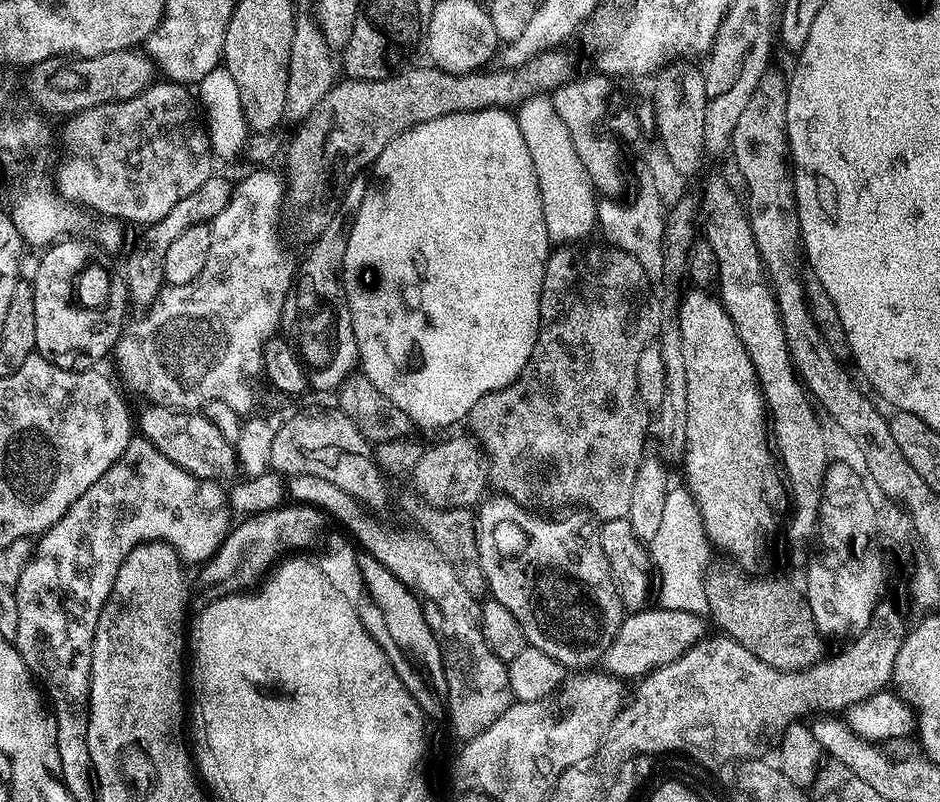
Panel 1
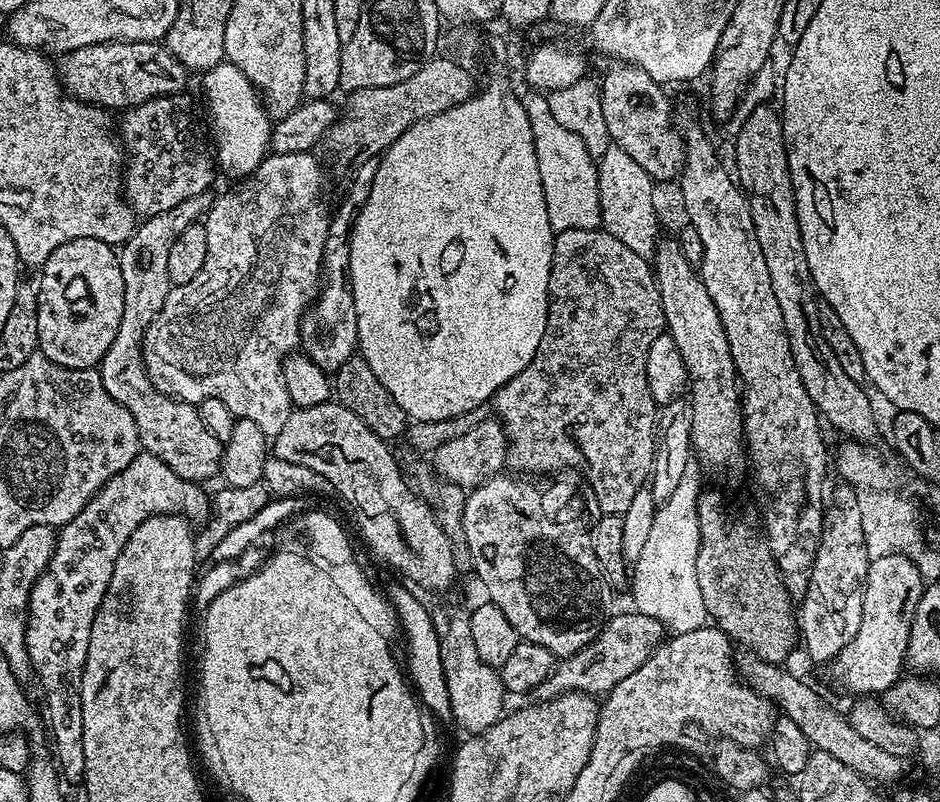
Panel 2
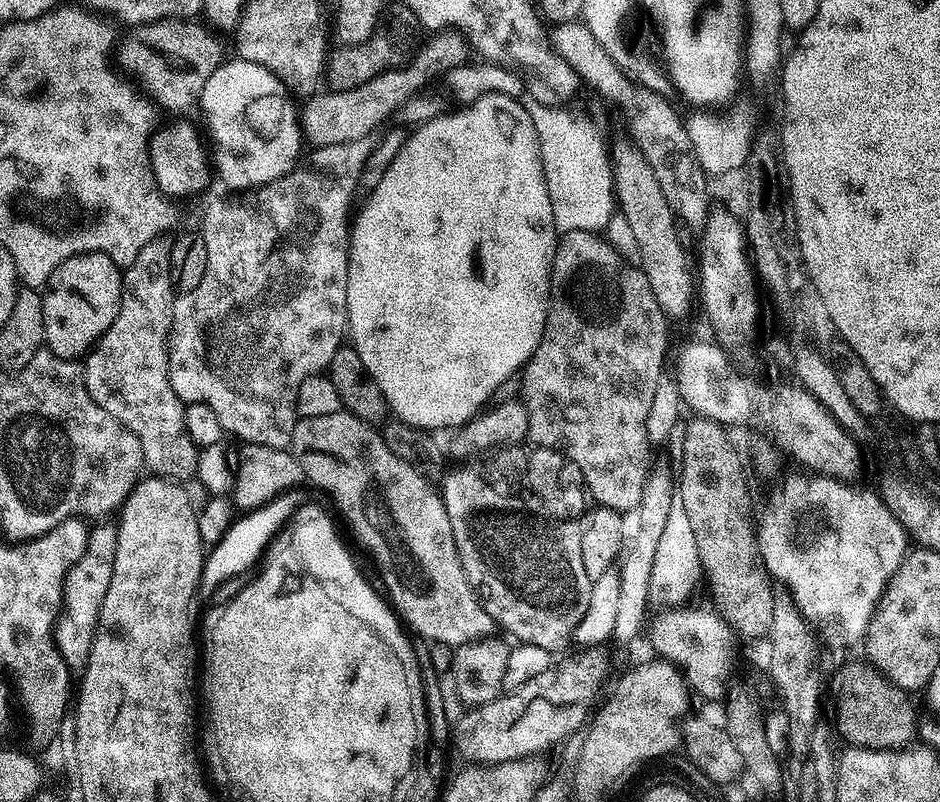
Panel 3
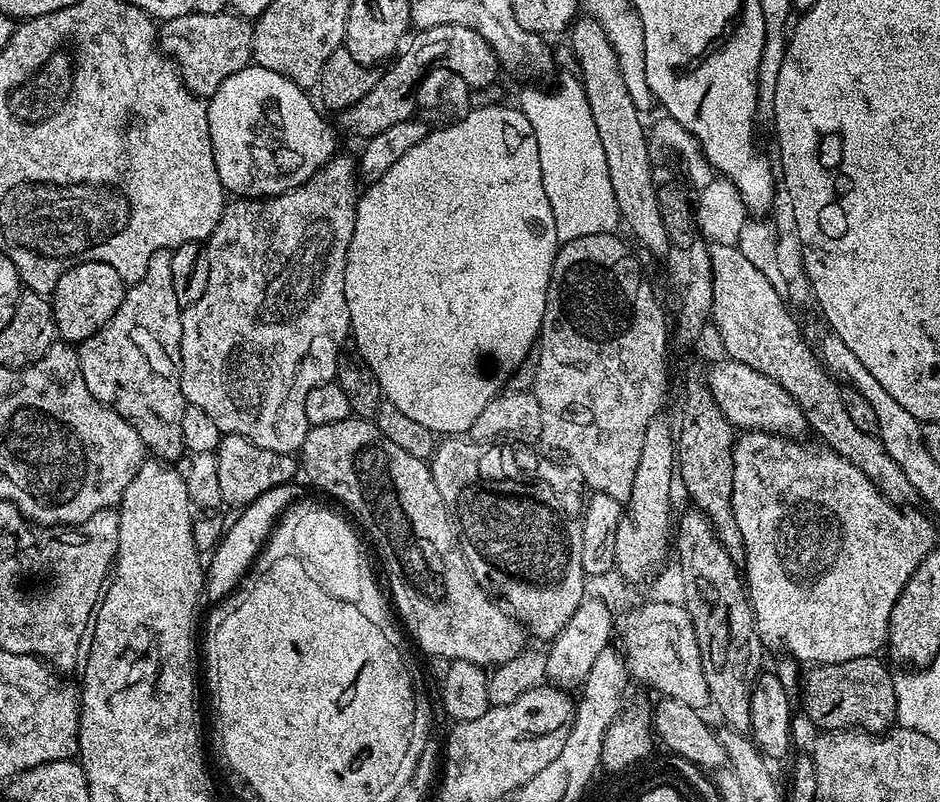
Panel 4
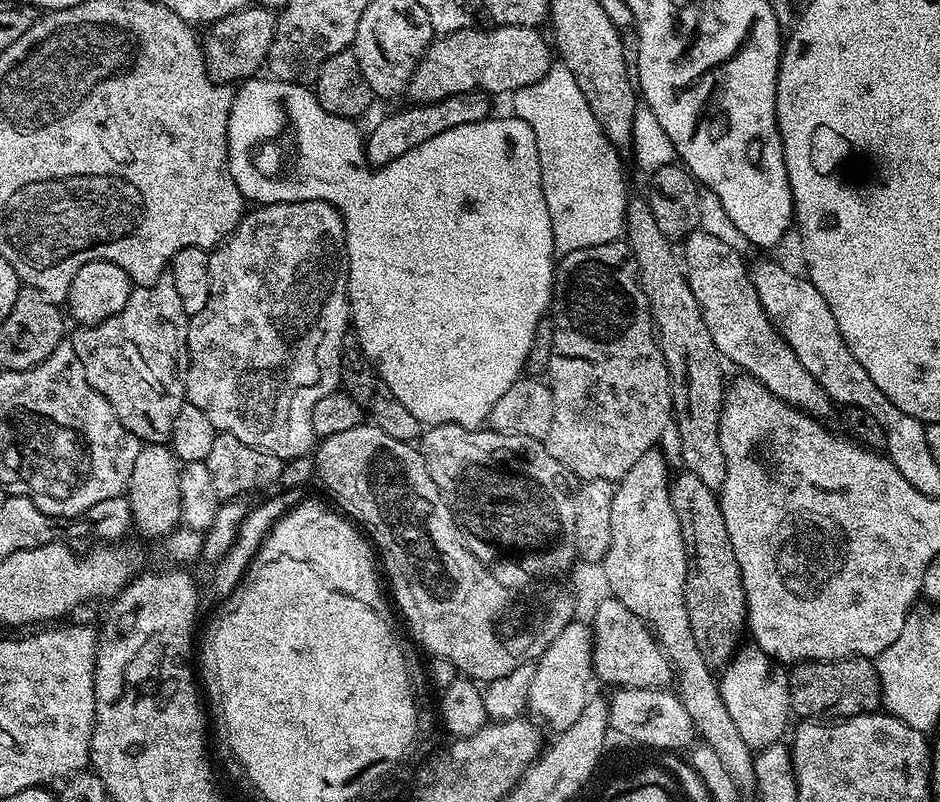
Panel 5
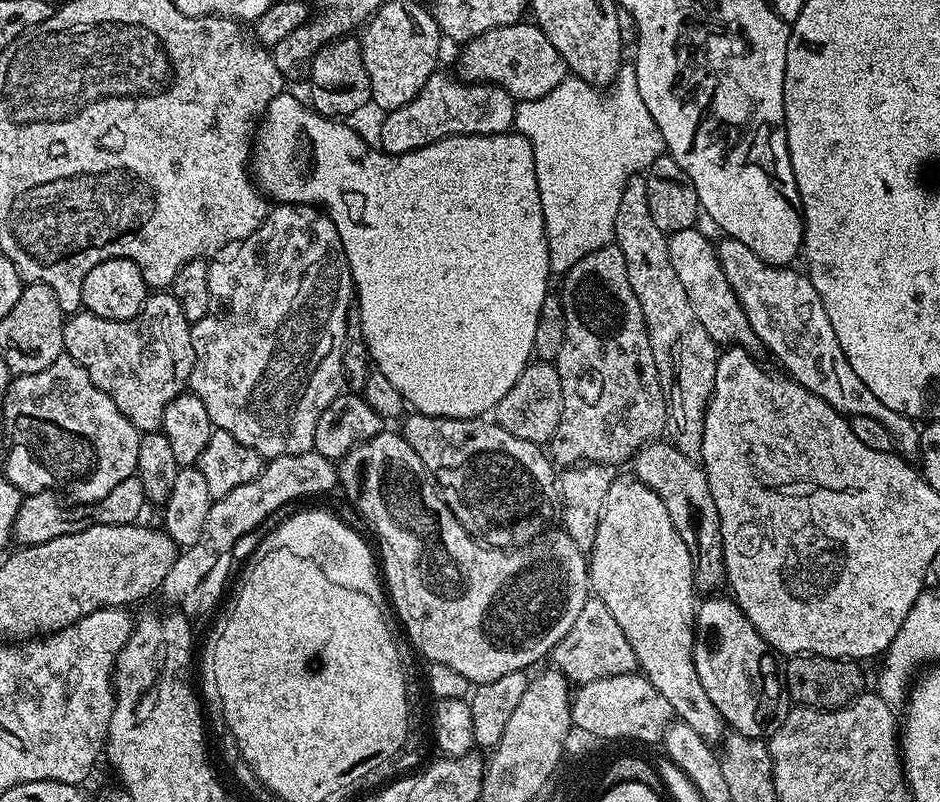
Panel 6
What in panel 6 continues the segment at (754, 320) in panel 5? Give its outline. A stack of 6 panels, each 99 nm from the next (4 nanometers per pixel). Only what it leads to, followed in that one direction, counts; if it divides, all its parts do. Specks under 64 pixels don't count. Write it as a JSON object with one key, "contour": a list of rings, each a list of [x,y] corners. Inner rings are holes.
{"contour":[[[695,226],[668,236],[670,262],[674,262],[678,279],[682,281],[682,286],[686,286],[686,294],[690,294],[694,314],[698,314],[702,326],[706,326],[706,334],[710,334],[716,345],[739,345],[749,350],[755,349],[758,344],[756,334],[746,318],[744,307],[740,305],[740,300],[722,270],[717,249],[699,230],[700,228]]]}

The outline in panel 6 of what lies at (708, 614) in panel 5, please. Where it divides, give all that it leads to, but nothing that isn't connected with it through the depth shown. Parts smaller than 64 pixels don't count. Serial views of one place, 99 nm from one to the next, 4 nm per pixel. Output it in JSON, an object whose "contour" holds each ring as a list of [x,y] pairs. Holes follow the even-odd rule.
{"contour":[[[653,442],[636,453],[630,464],[631,471],[658,498],[674,522],[674,530],[682,534],[682,542],[693,552],[692,569],[696,572],[696,587],[708,594],[711,588],[725,583],[724,547],[722,526],[718,518],[718,506],[714,506],[714,494],[710,494],[710,482],[703,467],[693,457],[682,454],[671,442]]]}

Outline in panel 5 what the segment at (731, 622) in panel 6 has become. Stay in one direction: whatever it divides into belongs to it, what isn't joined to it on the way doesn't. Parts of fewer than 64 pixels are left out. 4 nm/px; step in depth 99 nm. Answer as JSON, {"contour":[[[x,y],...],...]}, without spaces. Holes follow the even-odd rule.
{"contour":[[[755,646],[741,647],[733,655],[723,669],[722,679],[719,681],[722,702],[726,702],[726,710],[730,710],[730,718],[734,718],[734,726],[738,726],[738,734],[742,734],[742,742],[746,742],[749,748],[759,750],[779,744],[785,739],[784,731],[788,728],[788,719],[793,719],[792,703],[790,702],[790,690],[788,689],[788,672],[783,667],[777,666],[771,656],[767,656],[762,649]]]}

